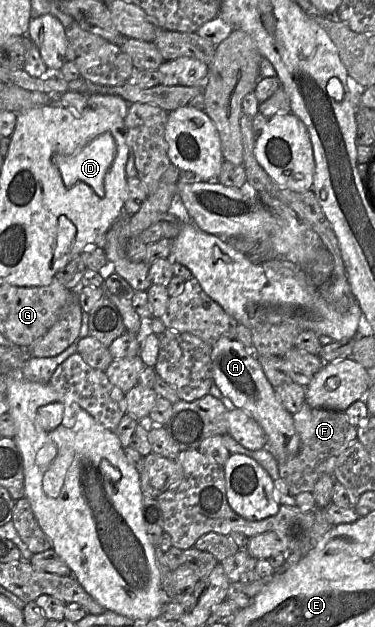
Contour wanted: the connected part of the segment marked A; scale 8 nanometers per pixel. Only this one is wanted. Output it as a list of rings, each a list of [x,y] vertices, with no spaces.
[[[221,337],[211,349],[213,383],[229,398],[237,409],[250,414],[267,436],[267,448],[277,461],[286,460],[299,451],[300,438],[295,429],[293,415],[281,404],[273,387],[254,355],[240,341]]]

